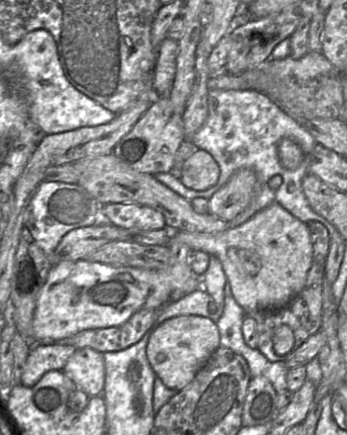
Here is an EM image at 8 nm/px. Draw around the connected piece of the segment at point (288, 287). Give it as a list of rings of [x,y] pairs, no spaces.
[[[278,203],[269,205],[241,225],[228,228],[223,232],[171,231],[170,239],[173,236],[191,250],[204,251],[220,260],[232,294],[246,315],[281,308],[289,304],[303,289],[307,272],[312,263],[313,248],[307,224],[294,217]]]

